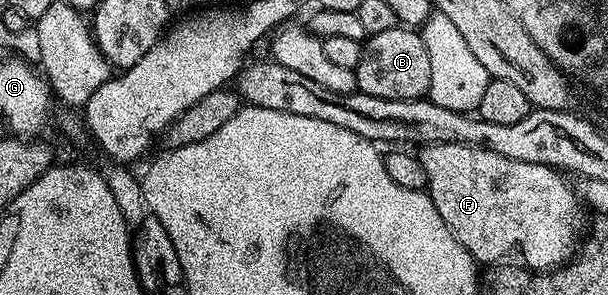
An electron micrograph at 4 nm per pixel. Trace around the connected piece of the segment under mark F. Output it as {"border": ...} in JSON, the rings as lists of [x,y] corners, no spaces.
{"border":[[[428,143],[417,152],[417,156],[420,165],[424,165],[426,186],[430,200],[436,205],[436,213],[440,213],[440,217],[444,217],[448,229],[454,234],[456,241],[460,241],[460,245],[464,245],[464,249],[468,249],[468,253],[474,258],[475,264],[483,265],[482,263],[494,263],[493,265],[498,265],[503,261],[509,260],[506,258],[508,258],[509,255],[516,254],[517,251],[519,257],[523,259],[521,262],[534,273],[542,273],[538,271],[549,273],[553,271],[554,268],[561,267],[570,262],[576,251],[576,243],[574,247],[574,234],[578,231],[578,205],[580,207],[580,199],[573,186],[568,182],[565,174],[559,173],[553,167],[545,167],[539,163],[512,161],[508,157],[500,157],[500,153],[492,153],[483,147],[469,147],[463,143]]]}

